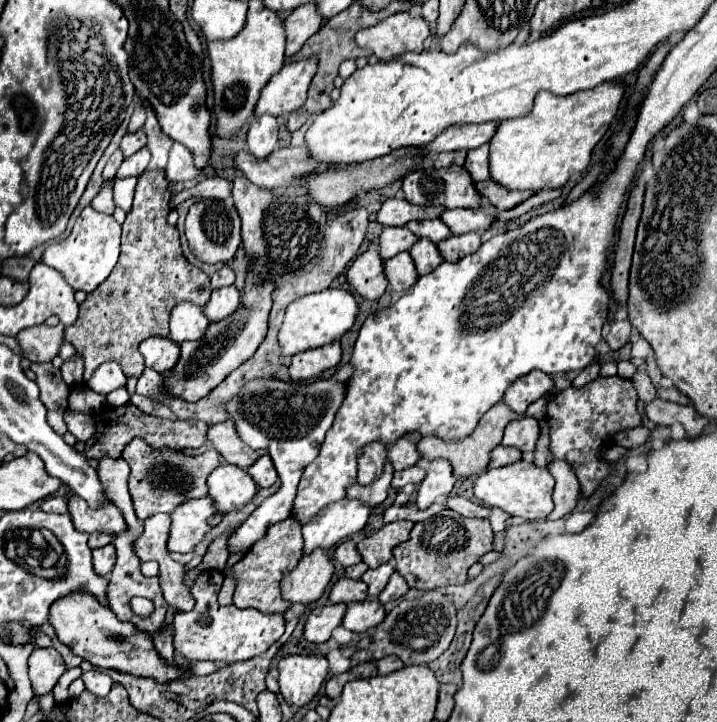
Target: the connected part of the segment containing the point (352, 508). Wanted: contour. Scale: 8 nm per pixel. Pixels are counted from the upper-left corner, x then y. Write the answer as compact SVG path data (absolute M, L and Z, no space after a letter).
M348 497L326 505L314 521L302 525L304 553L312 553L316 547L332 549L340 541L358 533L370 515L370 505L364 501L350 501Z

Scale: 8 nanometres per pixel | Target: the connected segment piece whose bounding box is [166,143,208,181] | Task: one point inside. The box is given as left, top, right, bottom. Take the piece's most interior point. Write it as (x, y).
(179, 168)

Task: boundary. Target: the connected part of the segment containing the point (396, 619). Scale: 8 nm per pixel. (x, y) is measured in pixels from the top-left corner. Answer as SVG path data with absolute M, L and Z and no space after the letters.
M438 589L434 591L426 591L422 597L416 599L402 599L390 613L386 613L386 619L374 627L374 631L370 633L372 643L368 645L368 649L356 649L354 655L350 657L350 665L358 665L362 661L378 661L386 655L396 655L398 659L402 659L402 663L406 665L428 665L432 663L436 657L440 657L456 631L456 605Z

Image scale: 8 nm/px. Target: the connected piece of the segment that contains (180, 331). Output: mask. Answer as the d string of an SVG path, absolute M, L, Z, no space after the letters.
M178 303L170 313L170 335L172 341L198 341L208 329L208 319L202 313L202 307L192 303Z

